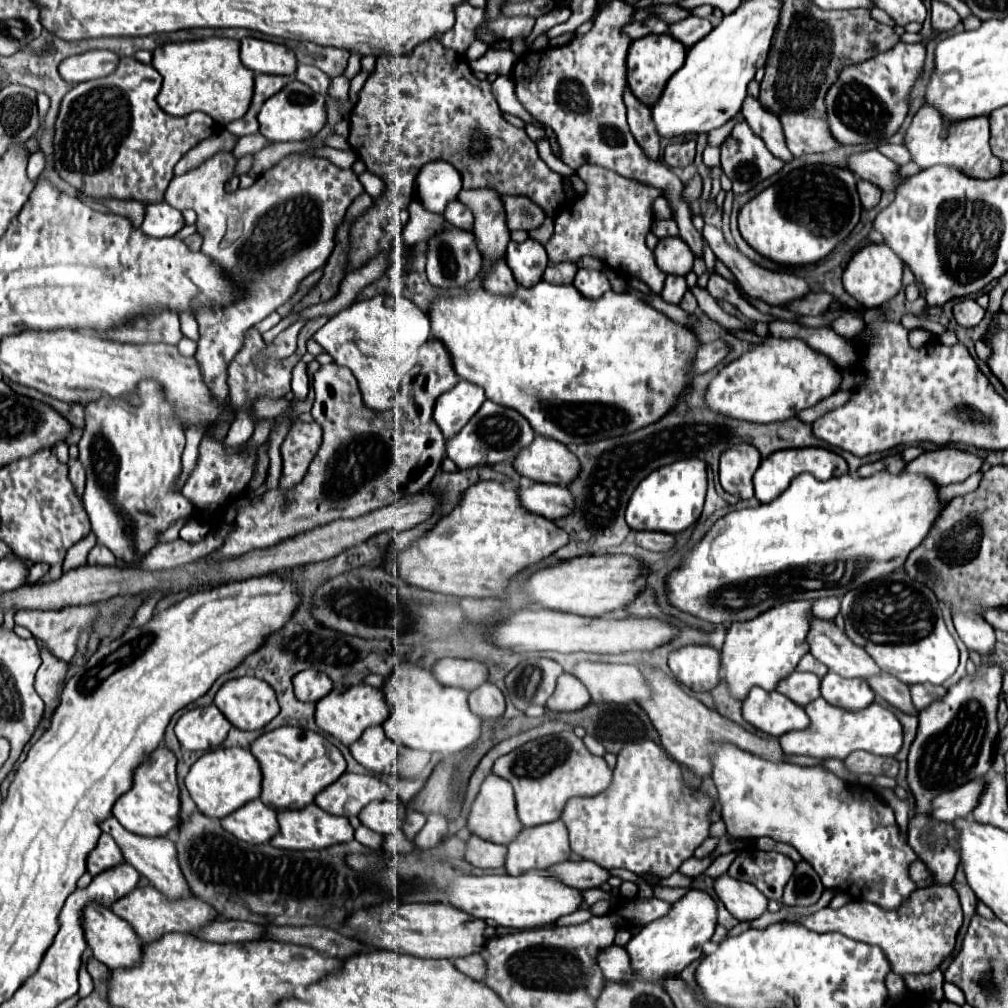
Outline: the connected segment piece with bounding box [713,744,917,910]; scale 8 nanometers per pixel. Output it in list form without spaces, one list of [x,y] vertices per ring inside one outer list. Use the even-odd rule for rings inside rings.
[[[733,744],[713,746],[713,780],[719,792],[721,816],[731,836],[745,840],[767,836],[775,842],[793,846],[815,868],[825,888],[855,894],[857,898],[865,898],[865,902],[873,902],[883,910],[899,908],[899,904],[907,902],[917,890],[907,872],[917,860],[917,854],[901,836],[893,810],[871,792],[865,792],[865,788],[863,794],[857,792],[853,784],[837,778],[823,766],[805,768],[787,762],[771,762]]]

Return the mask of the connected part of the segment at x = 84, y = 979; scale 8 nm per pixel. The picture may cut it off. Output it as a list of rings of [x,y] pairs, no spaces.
[[[84,952],[82,955],[82,962],[81,967],[79,970],[79,990],[77,992],[77,995],[80,998],[84,998],[88,996],[94,988],[92,978],[90,974],[87,971],[87,960],[91,957],[92,952]]]

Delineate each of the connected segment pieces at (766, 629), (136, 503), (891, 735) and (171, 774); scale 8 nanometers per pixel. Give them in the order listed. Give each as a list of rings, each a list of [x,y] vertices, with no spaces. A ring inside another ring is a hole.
[[[785,602],[759,614],[759,618],[731,624],[721,650],[721,666],[733,698],[745,700],[753,686],[771,692],[795,670],[801,656],[809,652],[807,634],[811,608],[813,602]]]
[[[141,382],[139,384],[139,390],[137,390],[139,398],[143,400],[143,404],[139,408],[135,406],[129,406],[127,402],[119,400],[119,402],[111,402],[111,398],[103,398],[99,402],[91,402],[85,406],[85,430],[83,430],[83,436],[81,436],[81,442],[79,442],[79,460],[87,472],[87,486],[85,486],[85,494],[83,494],[83,504],[85,504],[85,510],[87,510],[87,516],[89,516],[89,522],[91,522],[91,532],[97,536],[97,542],[107,546],[115,558],[123,564],[127,562],[141,562],[143,556],[147,556],[147,552],[159,544],[159,534],[163,530],[167,530],[173,522],[177,522],[179,518],[183,516],[191,516],[193,514],[193,504],[181,494],[181,490],[177,490],[175,482],[177,478],[181,476],[181,452],[185,448],[185,432],[179,424],[179,420],[175,418],[175,410],[173,406],[163,398],[163,390],[157,382]]]
[[[817,698],[805,710],[807,716],[811,718],[811,726],[801,732],[787,732],[779,738],[785,754],[803,754],[817,760],[825,760],[825,758],[845,760],[855,750],[865,750],[877,756],[895,756],[901,748],[903,732],[899,720],[889,708],[883,708],[875,702],[859,712],[851,712],[851,710],[831,706],[823,698]]]
[[[161,744],[137,770],[129,792],[121,794],[113,806],[113,816],[123,828],[139,836],[167,836],[179,826],[179,786],[175,776],[175,754]]]

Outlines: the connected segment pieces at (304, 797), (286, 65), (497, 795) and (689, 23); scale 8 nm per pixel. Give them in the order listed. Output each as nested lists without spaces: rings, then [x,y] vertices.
[[[283,726],[265,732],[251,744],[251,754],[257,758],[263,774],[261,800],[275,810],[299,810],[315,800],[315,796],[333,784],[345,772],[341,752],[317,732]]]
[[[257,38],[241,40],[241,62],[253,72],[273,76],[293,76],[297,68],[293,50],[283,44],[273,44]]]
[[[491,774],[483,782],[483,786],[481,786],[481,790],[479,790],[473,806],[471,806],[467,828],[475,836],[479,836],[483,840],[489,840],[489,842],[495,842],[495,844],[509,844],[511,840],[517,838],[517,834],[523,830],[523,824],[517,818],[515,798],[513,798],[513,786],[505,778]]]
[[[689,16],[689,18],[685,18],[685,20],[681,20],[681,22],[671,26],[671,36],[677,38],[687,48],[691,48],[701,38],[705,38],[711,30],[713,30],[713,26],[711,26],[711,22],[707,18]]]

